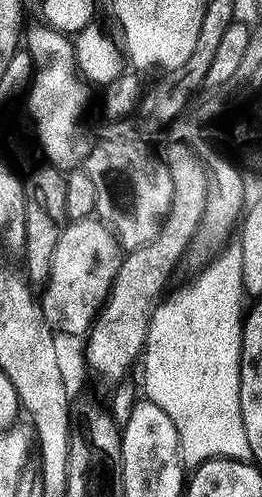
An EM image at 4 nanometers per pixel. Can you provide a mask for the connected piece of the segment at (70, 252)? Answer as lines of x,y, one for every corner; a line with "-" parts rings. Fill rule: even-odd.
95,216
82,217
63,226
52,260
50,286
46,291
49,301
46,305
47,312
54,318
55,328
61,334
84,335
96,324
112,296
112,286
125,256
126,250
112,226

